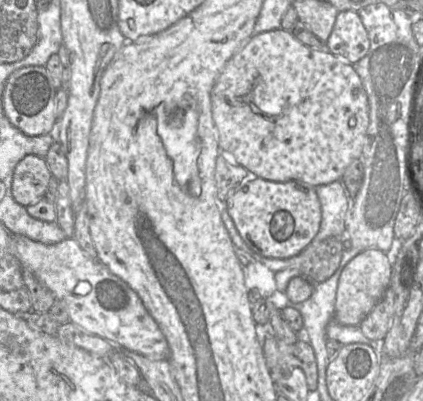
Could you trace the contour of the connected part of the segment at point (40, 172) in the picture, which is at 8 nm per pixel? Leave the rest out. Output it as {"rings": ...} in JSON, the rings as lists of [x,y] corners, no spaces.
{"rings":[[[27,155],[18,162],[12,178],[12,196],[26,207],[45,197],[52,174],[44,158]]]}

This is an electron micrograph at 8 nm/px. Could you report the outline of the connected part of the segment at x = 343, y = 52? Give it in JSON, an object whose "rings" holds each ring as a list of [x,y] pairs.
{"rings":[[[339,11],[332,32],[325,42],[329,52],[355,64],[369,52],[370,40],[356,11]]]}

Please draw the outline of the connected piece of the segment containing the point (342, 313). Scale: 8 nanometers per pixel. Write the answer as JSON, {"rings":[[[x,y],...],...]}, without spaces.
{"rings":[[[369,248],[356,255],[343,269],[337,287],[333,319],[345,326],[359,326],[389,287],[391,255]]]}

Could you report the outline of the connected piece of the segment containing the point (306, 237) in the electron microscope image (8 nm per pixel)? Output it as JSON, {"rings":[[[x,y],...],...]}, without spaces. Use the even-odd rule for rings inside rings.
{"rings":[[[248,175],[225,200],[226,210],[245,243],[256,253],[286,259],[298,255],[318,234],[322,218],[316,189],[302,181],[270,181]]]}

